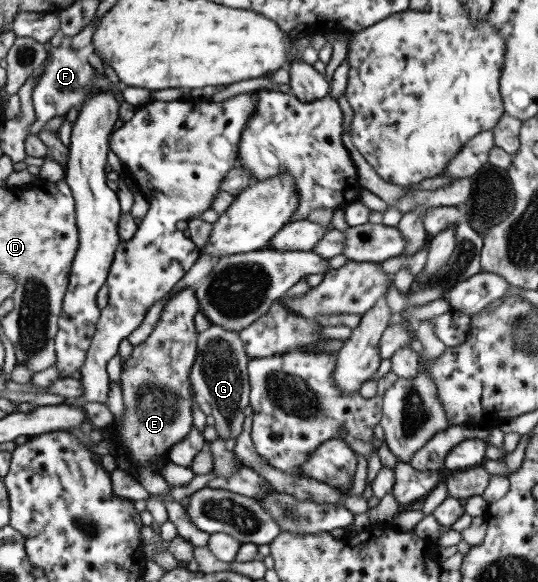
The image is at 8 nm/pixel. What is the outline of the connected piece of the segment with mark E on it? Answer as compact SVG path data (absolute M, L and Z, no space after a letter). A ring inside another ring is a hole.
M194 286L182 288L178 291L174 292L174 295L169 295L166 298L166 301L163 303L163 306L161 307L159 318L157 319L157 322L155 323L155 326L153 327L153 330L149 333L149 336L144 340L143 343L138 344L137 346L134 346L131 351L131 356L129 359L125 362L125 370L121 371L120 374L120 381L121 381L121 397L123 398L123 413L122 416L118 419L111 421L109 428L111 428L112 437L111 437L111 444L114 444L115 446L119 446L122 451L122 455L117 456L123 456L125 460L129 464L130 468L149 468L151 472L158 473L160 472L161 468L167 464L167 450L169 450L169 447L171 445L175 445L183 440L189 432L191 432L191 429L193 429L192 424L192 402L191 402L191 396L193 394L193 390L191 390L191 386L189 386L189 383L187 383L188 374L191 368L191 365L194 363L194 358L197 352L197 345L196 345L196 330L194 327L194 320L193 317L195 316L195 313L199 311L199 305L197 302L197 299L194 295Z

